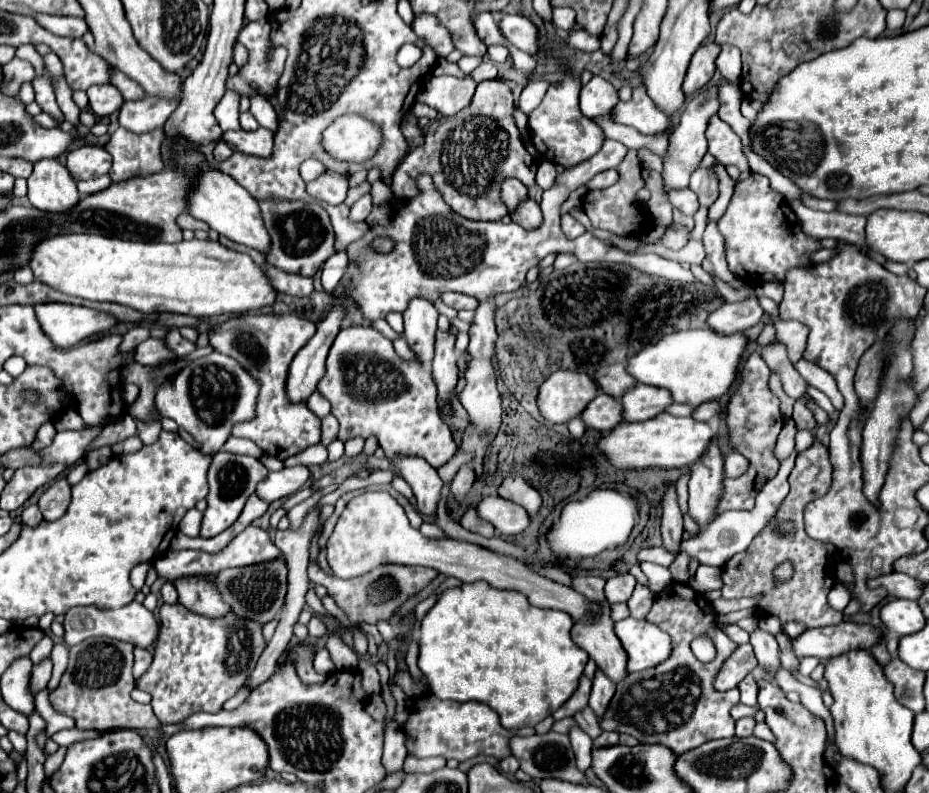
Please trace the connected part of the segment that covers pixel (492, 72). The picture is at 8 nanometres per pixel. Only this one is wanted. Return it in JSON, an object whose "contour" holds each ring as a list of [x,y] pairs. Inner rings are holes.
{"contour":[[[484,61],[478,69],[472,71],[472,77],[476,81],[486,81],[486,79],[496,79],[496,65],[492,61]]]}

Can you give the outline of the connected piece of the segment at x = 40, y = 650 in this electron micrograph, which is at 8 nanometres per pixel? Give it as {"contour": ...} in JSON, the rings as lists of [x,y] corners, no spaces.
{"contour":[[[46,635],[36,647],[34,647],[34,651],[30,653],[30,659],[32,659],[32,663],[38,663],[40,659],[44,659],[44,657],[48,657],[50,655],[50,651],[52,651],[52,645],[54,645],[54,641]]]}

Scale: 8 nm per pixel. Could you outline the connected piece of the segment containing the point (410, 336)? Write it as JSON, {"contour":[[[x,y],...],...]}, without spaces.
{"contour":[[[410,299],[404,311],[404,335],[412,351],[422,363],[430,363],[434,357],[434,333],[436,333],[438,309],[430,299]]]}

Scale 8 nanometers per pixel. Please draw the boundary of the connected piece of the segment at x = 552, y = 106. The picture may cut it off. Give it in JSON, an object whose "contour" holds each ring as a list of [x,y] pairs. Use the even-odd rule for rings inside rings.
{"contour":[[[566,75],[558,87],[554,85],[548,87],[542,103],[528,115],[532,145],[536,147],[542,159],[562,167],[574,167],[590,159],[590,155],[596,155],[604,143],[602,129],[592,119],[580,113],[578,95],[580,95],[580,79]]]}

